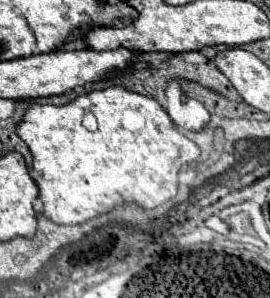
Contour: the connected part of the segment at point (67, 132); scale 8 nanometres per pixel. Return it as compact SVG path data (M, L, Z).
M123 87L91 91L63 107L31 105L17 127L17 135L33 153L33 169L37 171L35 183L39 187L43 215L53 223L63 225L85 223L113 211L123 203L155 209L177 195L179 169L199 159L199 147L177 131L169 115L153 97L145 97Z

